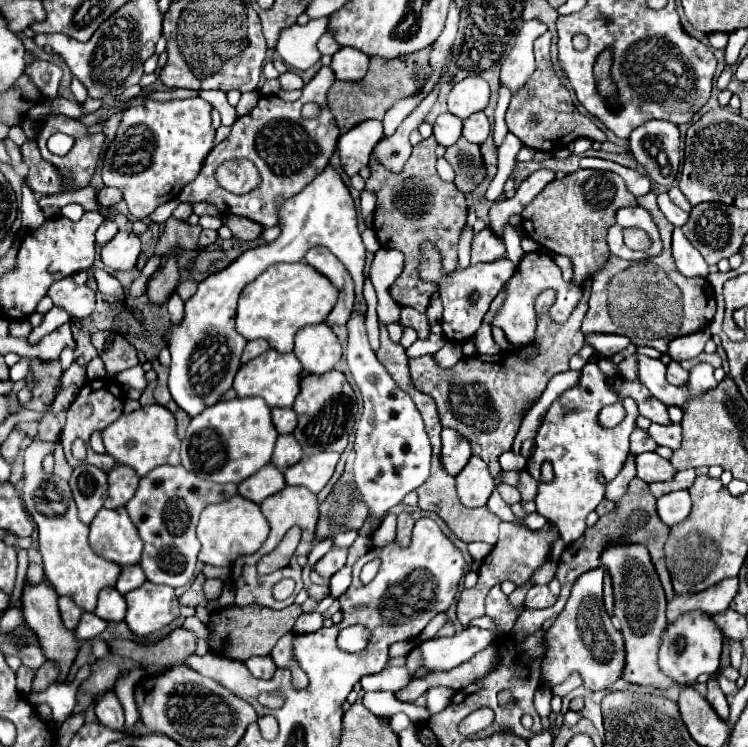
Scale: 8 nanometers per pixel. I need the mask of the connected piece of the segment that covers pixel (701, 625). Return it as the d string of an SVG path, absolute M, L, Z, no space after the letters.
M685 612L673 624L667 624L665 632L661 634L661 648L659 648L659 668L671 680L679 684L691 684L697 680L699 674L715 674L721 662L723 650L723 634L713 622L711 616L705 612Z

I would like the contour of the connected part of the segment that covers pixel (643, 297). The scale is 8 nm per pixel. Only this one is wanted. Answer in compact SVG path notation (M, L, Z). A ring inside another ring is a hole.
M649 192L637 198L637 204L645 208L661 234L663 250L655 258L647 260L623 260L609 254L605 266L593 274L589 310L581 324L581 332L587 334L619 334L627 336L635 346L651 346L661 354L669 354L669 342L695 334L709 326L715 316L713 288L705 278L685 278L675 268L671 256L671 232L673 224L667 222L657 206L657 194Z

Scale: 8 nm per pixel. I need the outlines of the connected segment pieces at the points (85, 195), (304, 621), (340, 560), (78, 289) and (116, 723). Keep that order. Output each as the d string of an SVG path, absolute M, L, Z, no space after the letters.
M87 186L87 188L75 190L75 192L55 194L55 198L51 198L51 196L41 196L41 198L39 198L39 206L41 206L41 208L45 208L45 206L63 208L63 206L67 206L67 204L81 204L87 212L101 212L101 206L95 202L95 194L97 194L97 190L95 190L93 186Z
M311 612L311 614L301 614L301 616L297 618L297 622L295 622L293 632L297 632L297 634L309 634L309 632L319 630L321 626L323 626L323 616L321 616L321 614L315 614L315 612Z
M333 548L315 564L315 572L323 578L331 578L335 572L339 572L345 566L345 560L347 560L347 550Z
M71 276L53 284L49 288L49 296L55 306L63 308L69 314L71 321L74 318L82 320L95 309L95 292L89 286L77 286Z
M107 690L95 704L95 714L101 724L113 730L121 730L125 720L123 720L123 706L115 694L115 690Z

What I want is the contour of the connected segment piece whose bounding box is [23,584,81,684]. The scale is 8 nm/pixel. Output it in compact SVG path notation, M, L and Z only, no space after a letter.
M37 584L37 586L27 586L23 590L23 612L25 612L25 620L27 620L27 626L37 634L39 638L39 644L43 648L43 654L47 660L53 660L59 668L59 678L57 682L65 682L67 678L67 672L77 656L77 650L81 648L81 642L75 638L73 632L69 632L63 622L61 622L61 616L59 616L59 608L57 608L57 594L51 586L45 586L45 584Z

